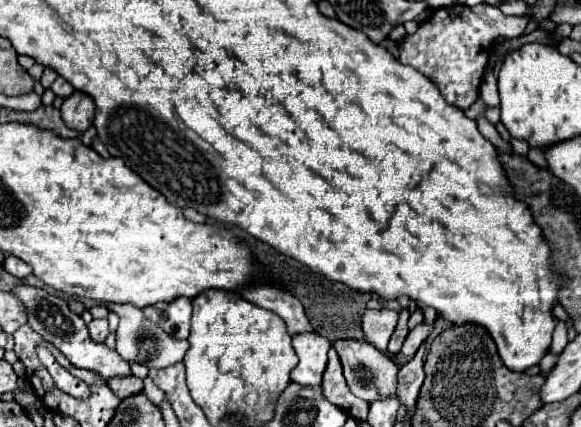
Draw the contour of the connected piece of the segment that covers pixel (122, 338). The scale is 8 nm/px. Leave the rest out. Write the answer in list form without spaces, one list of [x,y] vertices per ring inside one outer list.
[[[107,303],[111,311],[115,311],[119,315],[119,327],[117,327],[117,353],[125,359],[125,361],[141,361],[147,367],[155,365],[155,367],[169,367],[177,361],[183,359],[185,351],[187,351],[187,341],[175,341],[171,337],[167,337],[167,333],[163,333],[163,329],[159,329],[159,325],[147,321],[147,317],[141,313],[139,307],[127,304]]]

